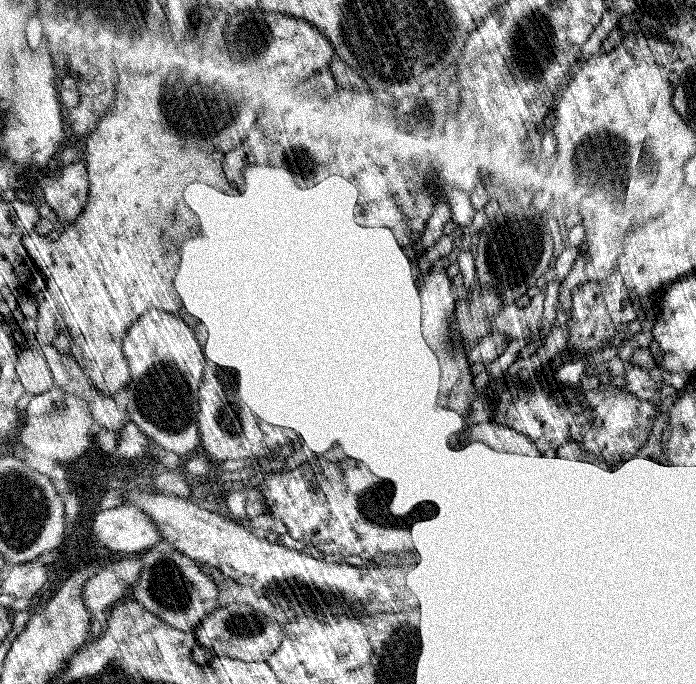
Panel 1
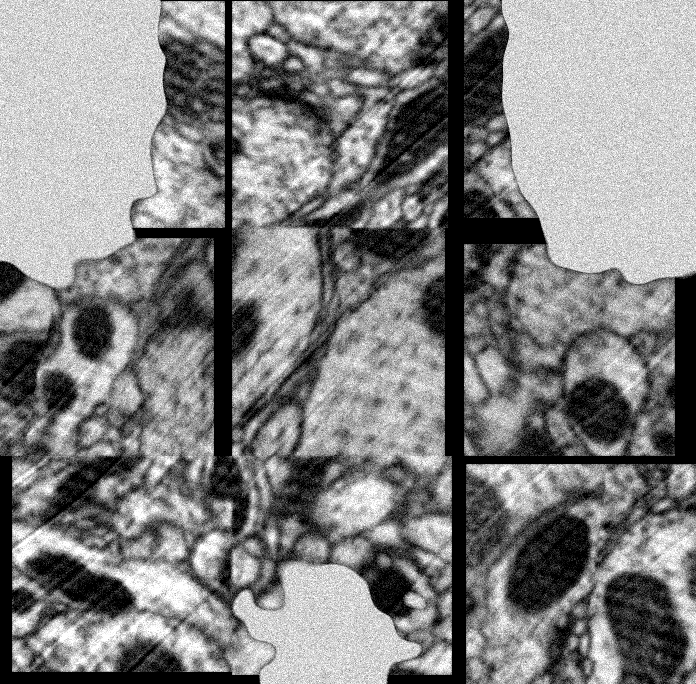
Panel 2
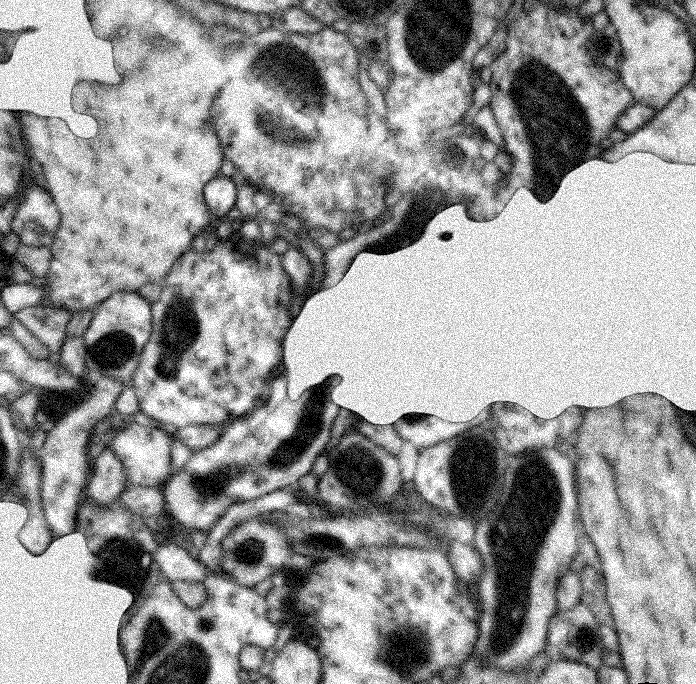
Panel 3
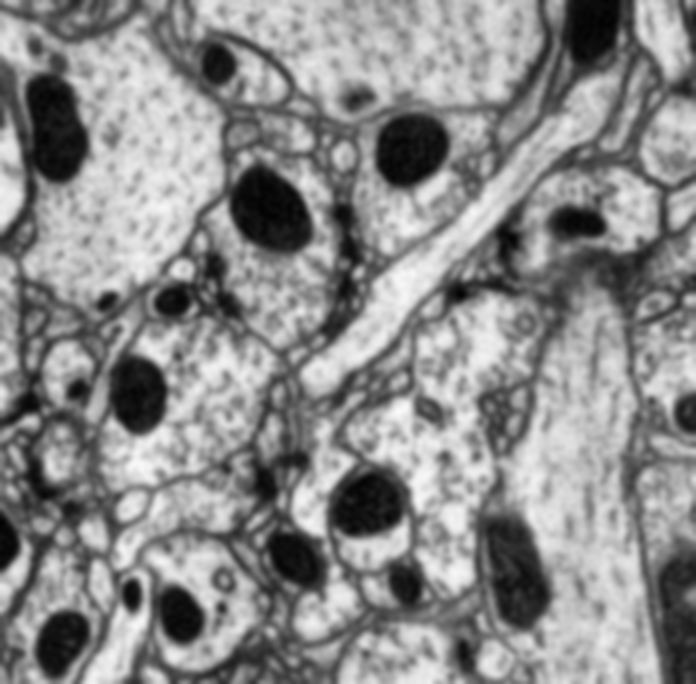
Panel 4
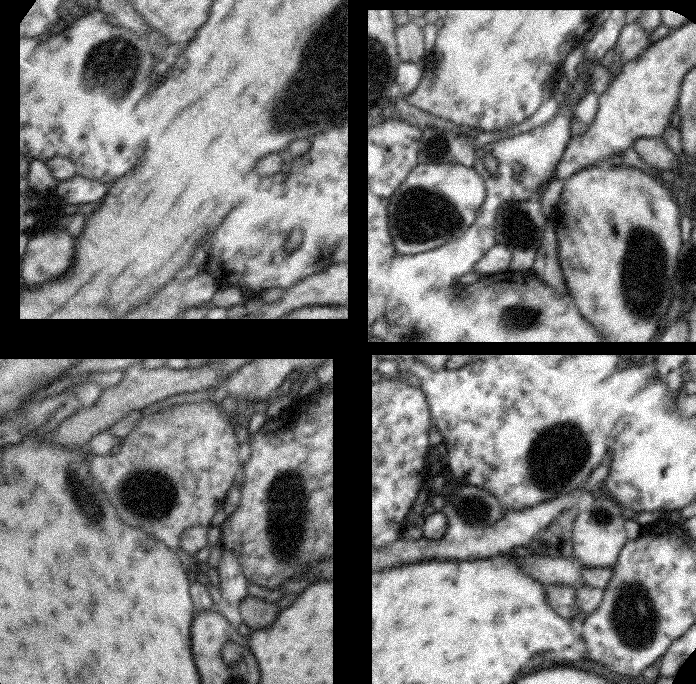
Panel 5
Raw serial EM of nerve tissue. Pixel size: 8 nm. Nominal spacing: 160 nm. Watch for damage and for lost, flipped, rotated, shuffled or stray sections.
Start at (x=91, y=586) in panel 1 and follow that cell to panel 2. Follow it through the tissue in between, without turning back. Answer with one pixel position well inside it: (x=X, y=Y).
(x=351, y=554)

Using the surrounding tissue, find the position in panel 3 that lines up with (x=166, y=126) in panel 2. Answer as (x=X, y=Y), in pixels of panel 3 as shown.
(x=332, y=28)

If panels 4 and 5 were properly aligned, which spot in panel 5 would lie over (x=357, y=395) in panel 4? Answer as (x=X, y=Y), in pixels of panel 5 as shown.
(x=379, y=308)

